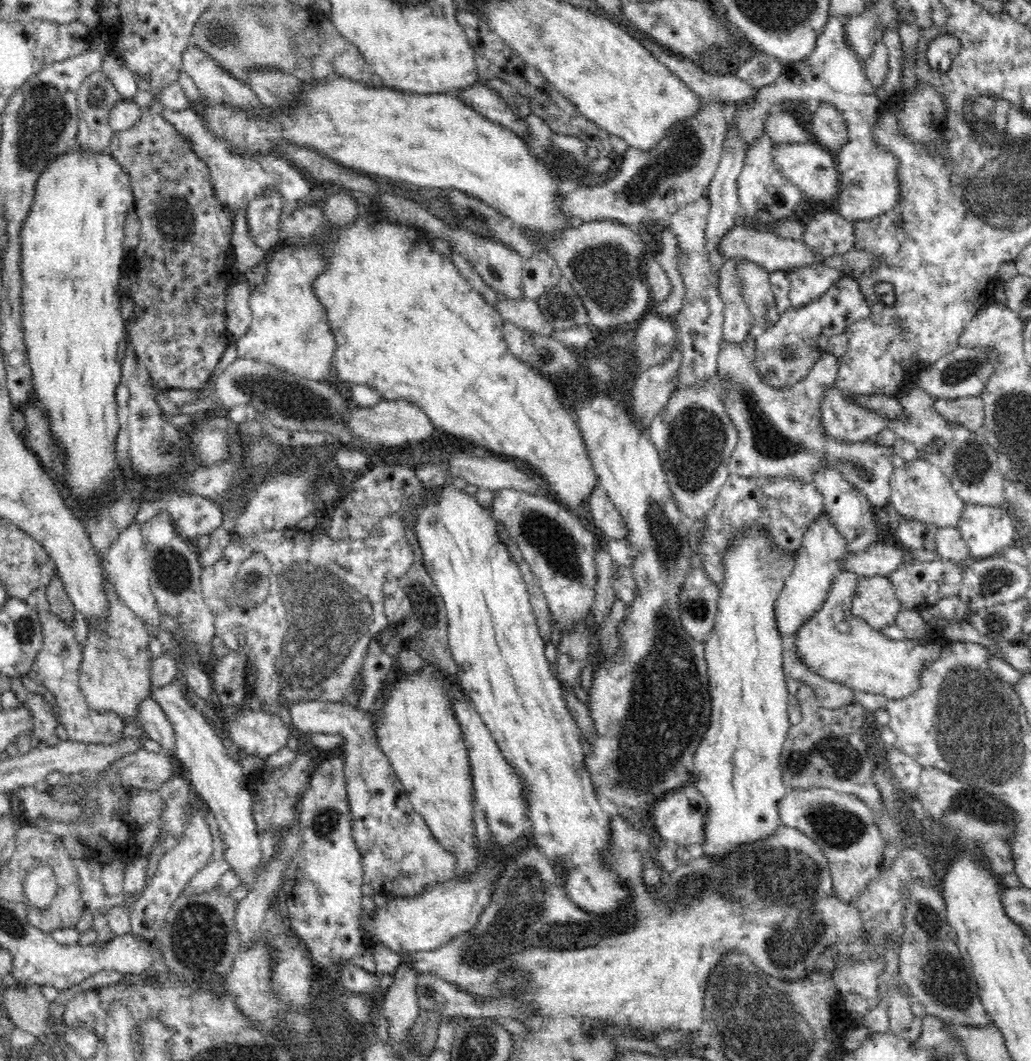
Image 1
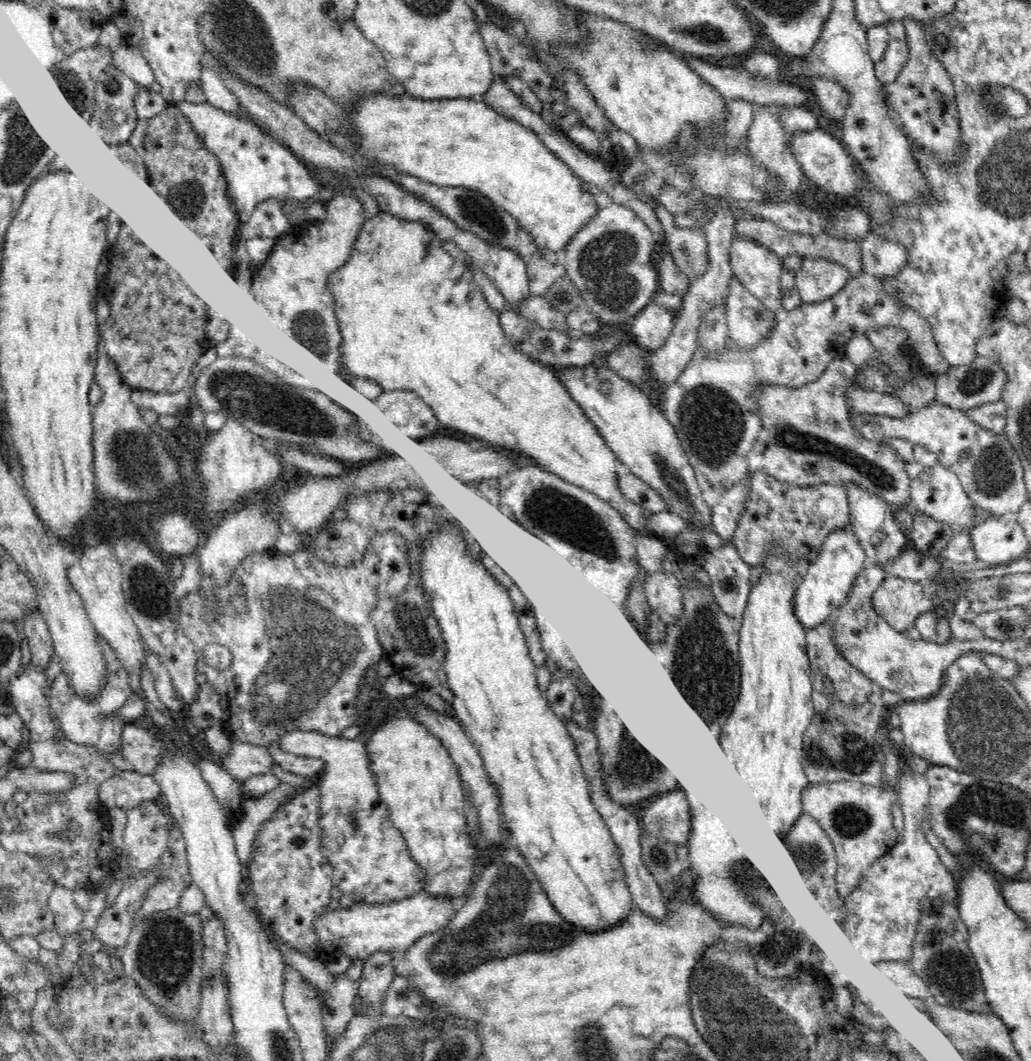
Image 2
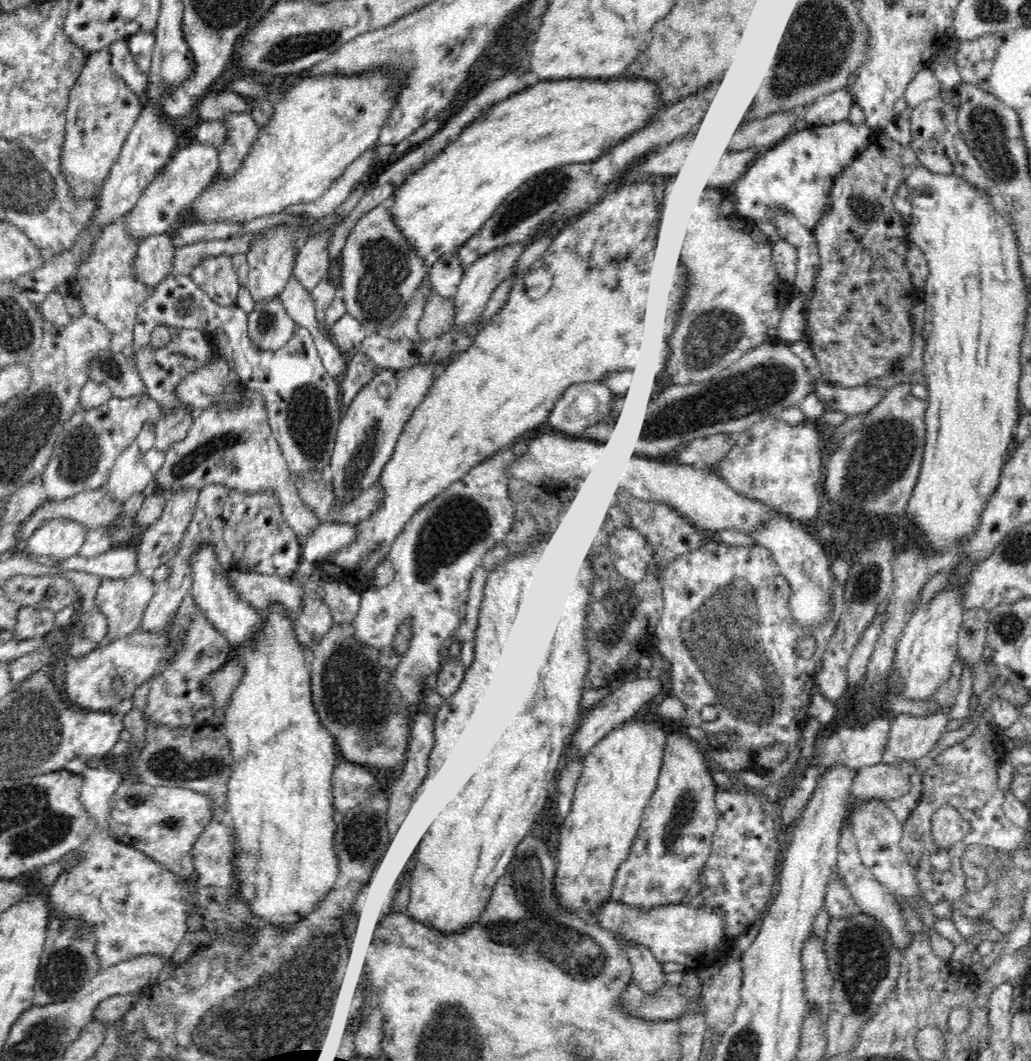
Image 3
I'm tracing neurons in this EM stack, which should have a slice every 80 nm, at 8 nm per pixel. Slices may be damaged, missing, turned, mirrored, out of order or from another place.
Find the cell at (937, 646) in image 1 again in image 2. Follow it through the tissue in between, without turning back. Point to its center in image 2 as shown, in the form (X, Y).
(889, 659)

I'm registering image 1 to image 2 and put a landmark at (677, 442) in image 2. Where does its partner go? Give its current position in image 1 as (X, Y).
(663, 462)

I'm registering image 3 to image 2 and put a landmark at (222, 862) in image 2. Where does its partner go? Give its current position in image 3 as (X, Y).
(803, 860)

